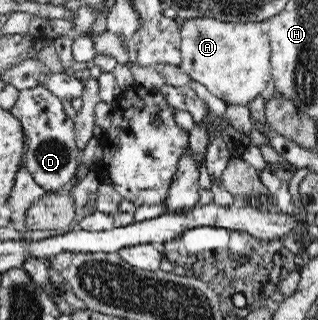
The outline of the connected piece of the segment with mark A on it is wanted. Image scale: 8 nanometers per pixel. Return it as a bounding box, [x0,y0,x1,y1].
[180,17,271,105]

